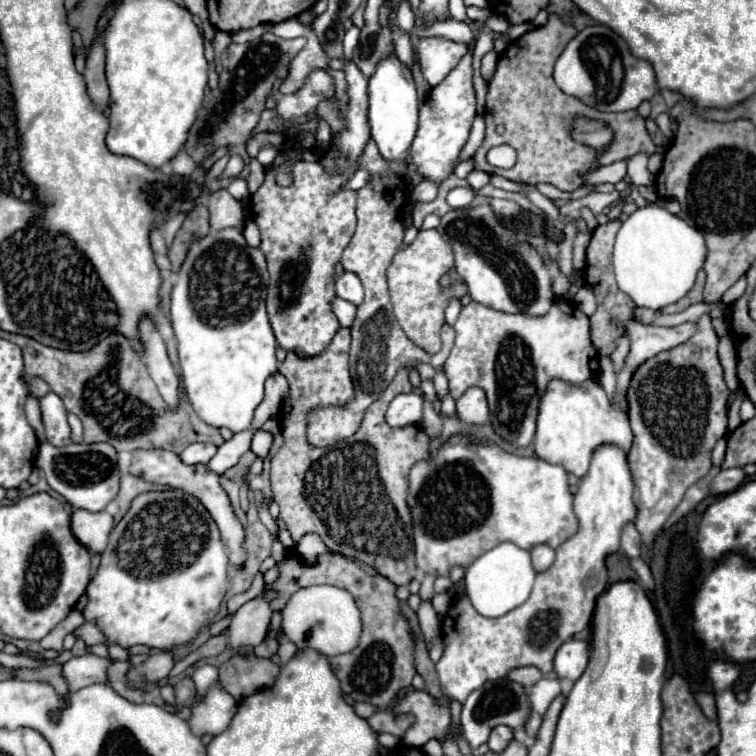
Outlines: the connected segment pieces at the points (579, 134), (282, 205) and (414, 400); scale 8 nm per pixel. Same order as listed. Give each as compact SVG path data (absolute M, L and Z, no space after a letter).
M575 117L571 137L575 137L575 141L595 149L597 153L605 153L613 141L611 127L605 121L591 121L589 117Z
M349 63L345 73L349 83L347 125L333 137L333 147L341 151L337 173L327 175L319 161L299 161L293 167L293 185L279 187L273 173L267 171L265 183L251 195L253 221L261 231L259 249L267 259L271 275L267 291L269 321L279 345L299 357L321 353L341 327L331 311L331 299L335 297L335 265L341 261L341 253L351 241L357 225L357 191L341 191L341 187L355 173L355 161L371 137L367 119L367 79L355 63Z
M405 393L405 395L397 395L387 413L385 413L385 421L391 427L405 427L405 425L417 425L421 423L421 415L423 415L423 401L417 393Z

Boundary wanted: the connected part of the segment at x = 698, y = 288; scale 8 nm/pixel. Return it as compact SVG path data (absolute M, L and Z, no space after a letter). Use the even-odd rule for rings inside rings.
M701 269L697 273L697 281L695 281L691 293L687 293L687 297L683 297L683 301L677 301L675 305L667 305L667 309L661 309L661 313L675 313L675 311L681 311L693 303L701 303L703 301L703 285L705 285L705 271Z

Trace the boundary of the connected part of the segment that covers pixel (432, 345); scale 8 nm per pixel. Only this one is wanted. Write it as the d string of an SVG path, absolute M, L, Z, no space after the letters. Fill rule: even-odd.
M419 229L413 243L405 249L399 249L387 269L389 293L395 317L405 331L405 335L417 343L427 353L437 353L441 349L441 325L445 323L445 307L451 297L463 297L467 293L467 285L449 285L447 289L439 287L439 279L453 269L453 251L447 245L437 229Z

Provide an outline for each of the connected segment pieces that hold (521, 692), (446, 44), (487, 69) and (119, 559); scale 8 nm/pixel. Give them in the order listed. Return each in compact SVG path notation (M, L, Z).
M503 679L503 681L489 681L485 683L481 689L473 691L467 701L463 703L463 711L461 711L461 727L463 727L463 737L465 741L471 745L471 749L477 749L479 745L483 745L489 739L489 733L493 727L497 725L507 725L513 731L521 729L525 725L529 717L529 701L527 701L527 691L523 689L523 685Z
M423 37L419 41L417 53L427 83L431 87L439 85L467 51L467 45L453 43L443 37Z
M493 51L493 53L487 53L487 57L483 57L481 61L481 77L489 83L493 73L495 73L495 67L497 67L497 61L499 61L499 55Z
M175 489L175 491L153 491L153 493L143 493L139 497L135 497L135 501L131 503L129 513L119 521L119 525L113 529L111 537L109 537L109 545L105 549L105 553L101 555L101 565L97 569L97 575L93 577L93 581L87 587L89 593L89 603L83 609L83 615L89 623L95 623L109 641L121 645L121 647L131 647L131 645L147 645L147 647L155 647L155 649L173 649L175 645L185 645L189 641L193 641L193 637L199 633L201 627L209 625L211 619L217 615L221 601L225 599L227 593L227 567L229 567L229 559L227 559L227 551L225 551L225 543L219 537L219 529L215 525L215 521L211 519L211 515L207 513L207 509L191 495L185 495L183 491Z

